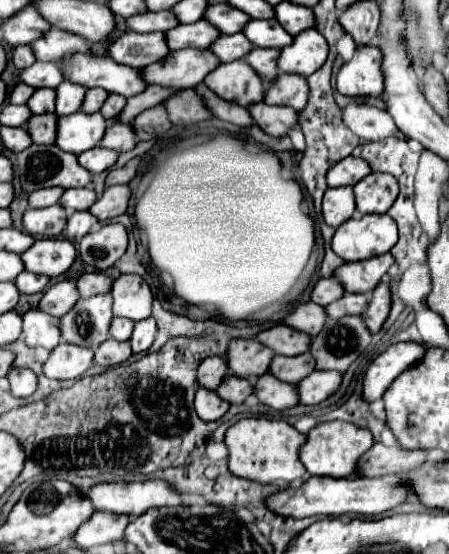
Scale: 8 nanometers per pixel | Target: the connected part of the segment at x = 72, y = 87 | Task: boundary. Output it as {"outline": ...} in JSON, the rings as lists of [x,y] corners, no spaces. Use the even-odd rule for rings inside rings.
{"outline":[[[64,81],[62,85],[58,85],[58,89],[56,89],[56,93],[58,93],[56,113],[58,115],[70,115],[70,113],[80,111],[80,105],[84,103],[86,91],[88,91],[88,87],[76,85],[72,81]]]}

